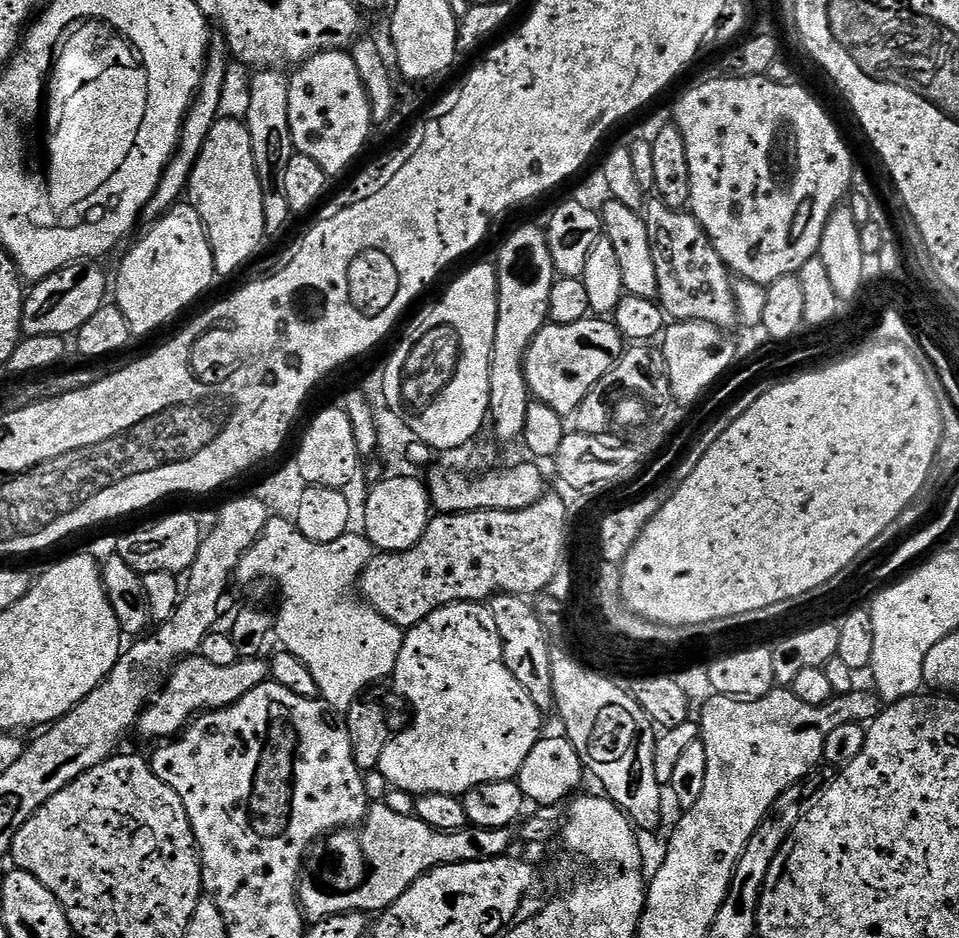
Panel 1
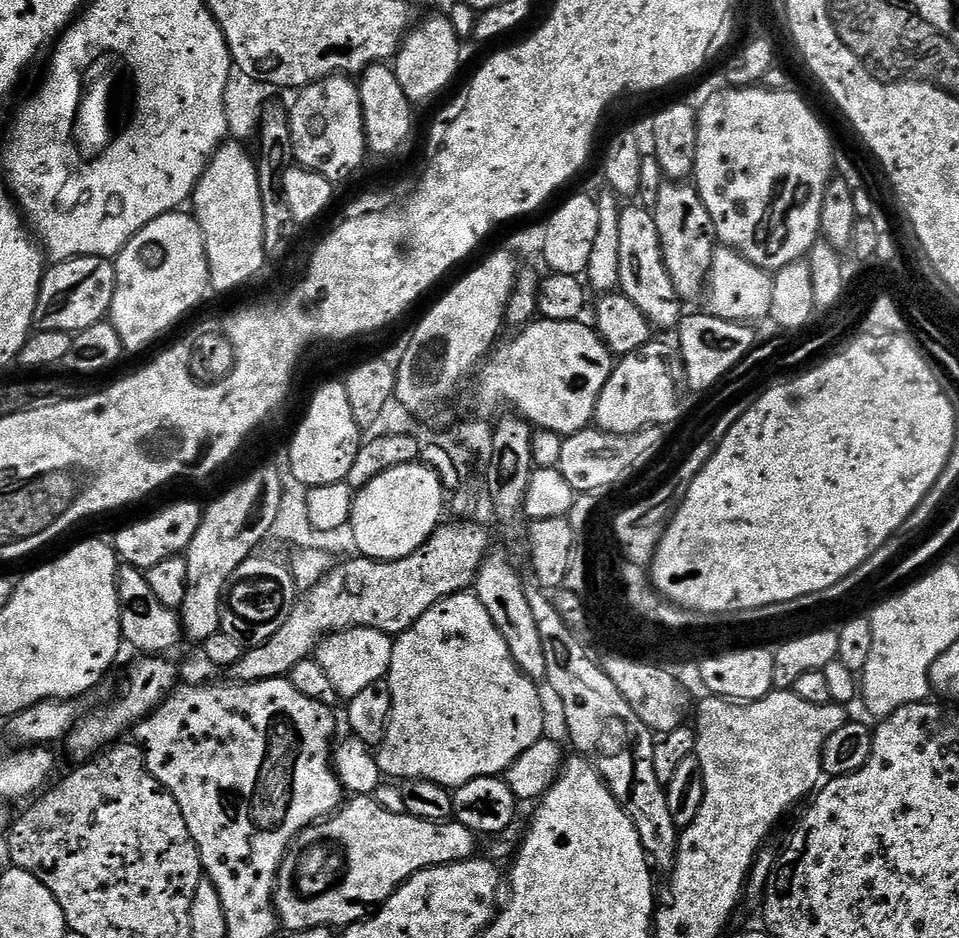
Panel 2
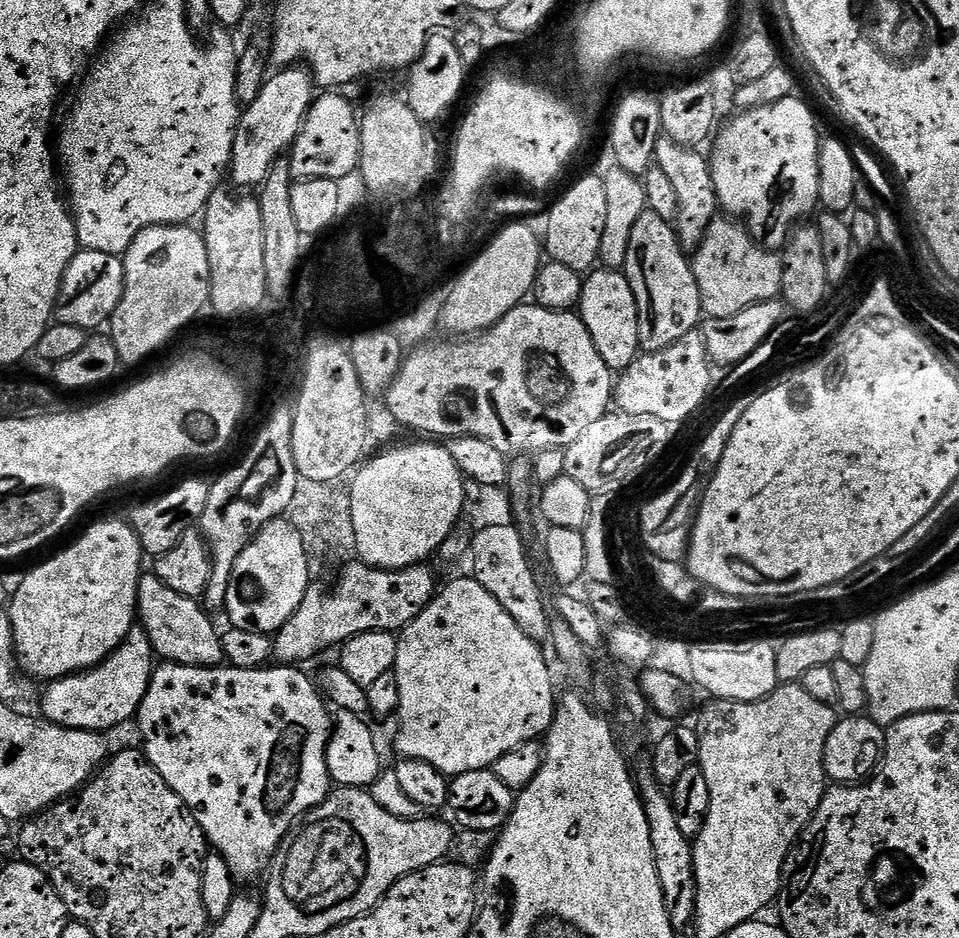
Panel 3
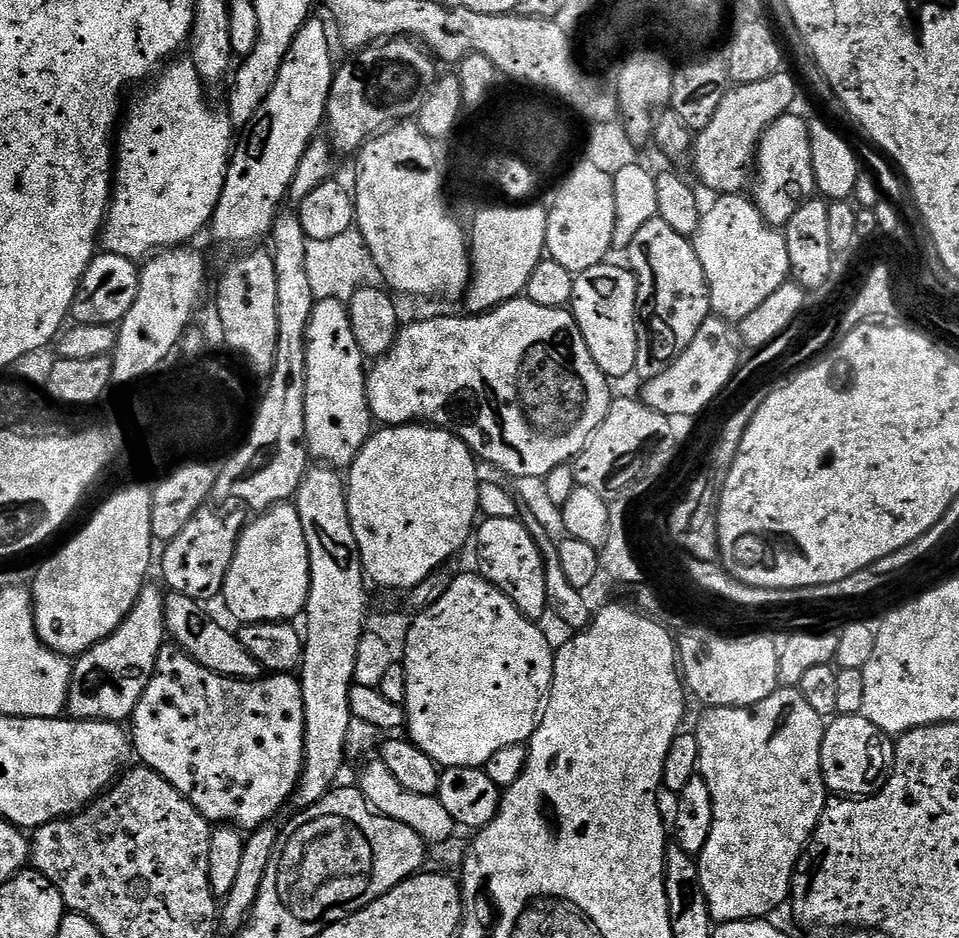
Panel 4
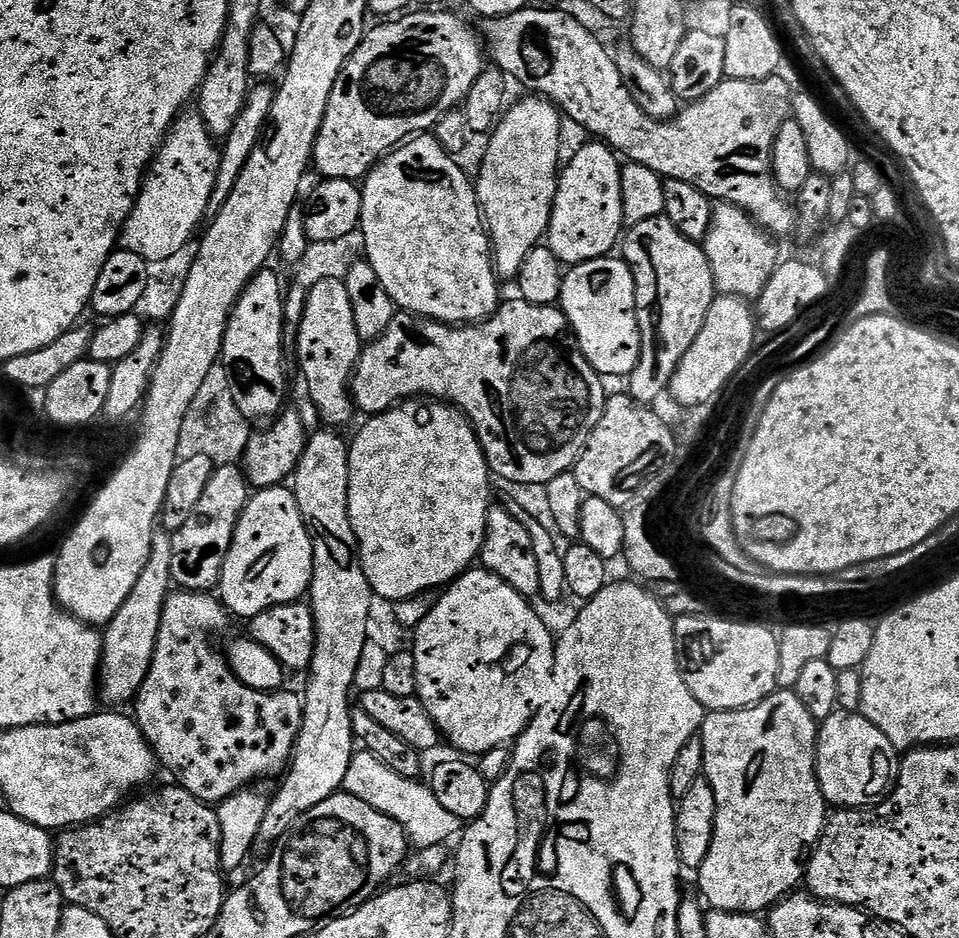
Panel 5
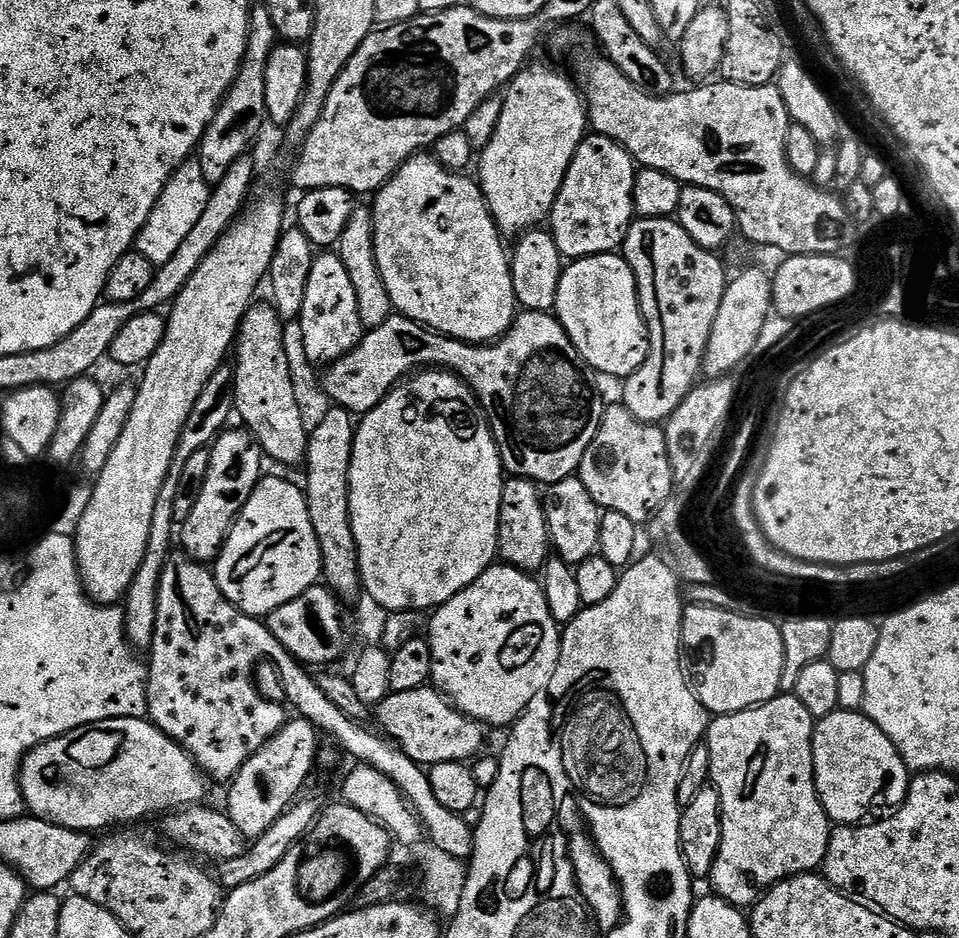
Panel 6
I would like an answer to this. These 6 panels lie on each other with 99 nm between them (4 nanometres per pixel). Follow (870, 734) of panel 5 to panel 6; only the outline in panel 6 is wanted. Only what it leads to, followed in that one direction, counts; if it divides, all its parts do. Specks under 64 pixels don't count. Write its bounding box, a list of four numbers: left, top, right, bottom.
[812,710,910,826]

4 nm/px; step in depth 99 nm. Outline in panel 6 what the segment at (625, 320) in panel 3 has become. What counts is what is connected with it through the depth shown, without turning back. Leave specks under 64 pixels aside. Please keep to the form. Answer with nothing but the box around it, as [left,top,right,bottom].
[554,252,648,378]

